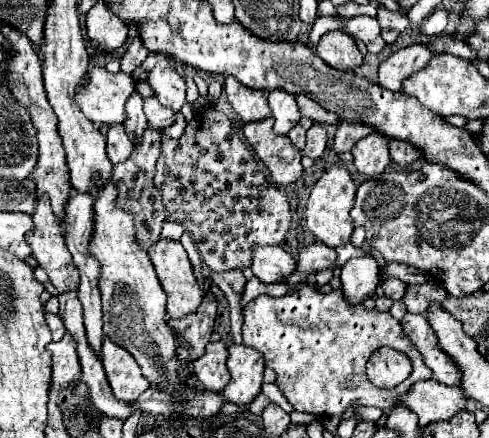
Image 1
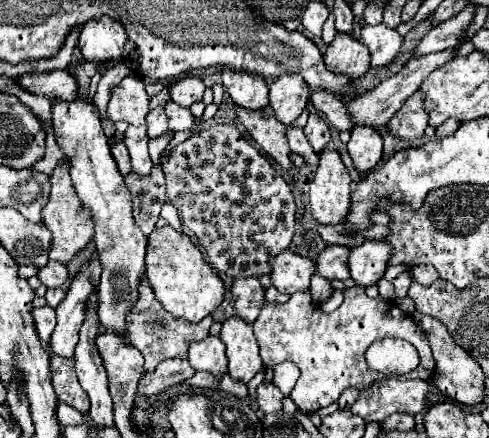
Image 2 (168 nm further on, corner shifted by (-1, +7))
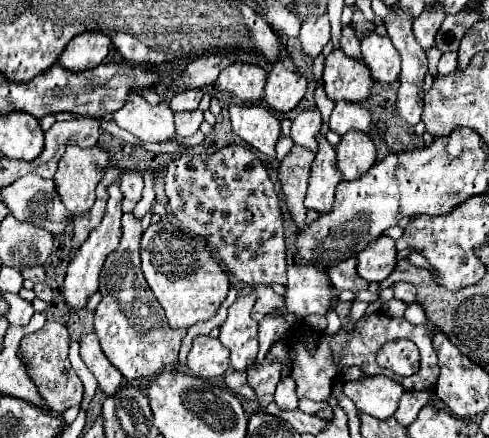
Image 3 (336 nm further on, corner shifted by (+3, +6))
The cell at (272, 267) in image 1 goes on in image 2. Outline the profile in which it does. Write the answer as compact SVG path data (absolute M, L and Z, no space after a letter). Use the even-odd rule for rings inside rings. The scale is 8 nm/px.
M282 251L272 261L270 279L280 293L294 295L296 291L310 289L310 277L316 273L316 263L308 257L300 257L292 251Z

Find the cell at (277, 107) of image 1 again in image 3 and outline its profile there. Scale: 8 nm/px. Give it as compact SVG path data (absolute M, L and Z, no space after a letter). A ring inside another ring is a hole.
M290 58L278 60L274 68L268 74L264 100L268 106L276 112L290 112L298 106L298 102L304 98L306 92L306 78L300 74L300 70L294 66Z

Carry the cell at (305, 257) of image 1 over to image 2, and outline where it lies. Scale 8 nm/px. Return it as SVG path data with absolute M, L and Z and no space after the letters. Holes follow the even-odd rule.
M330 245L326 247L316 261L316 271L324 279L336 279L336 281L346 281L350 277L348 269L348 255L350 247L342 245Z

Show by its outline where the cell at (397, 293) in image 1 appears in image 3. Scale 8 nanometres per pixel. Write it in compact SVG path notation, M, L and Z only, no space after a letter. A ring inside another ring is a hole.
M396 282L392 286L392 290L394 290L394 298L398 298L398 300L402 300L406 304L412 304L416 300L416 290L408 282Z

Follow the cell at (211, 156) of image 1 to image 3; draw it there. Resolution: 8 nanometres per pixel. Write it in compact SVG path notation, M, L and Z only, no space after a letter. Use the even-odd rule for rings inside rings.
M230 144L230 146L224 146L220 148L218 152L214 154L196 154L196 156L190 156L190 154L182 154L180 158L174 158L170 162L170 166L166 168L166 176L164 176L164 182L166 182L166 196L168 196L168 204L170 204L170 210L172 214L176 216L176 220L180 222L180 228L190 232L190 234L196 234L196 236L202 236L208 246L212 246L214 254L224 262L226 270L236 276L238 280L242 280L244 284L252 286L256 282L260 284L284 284L284 278L286 278L286 242L284 242L284 220L282 220L282 210L280 210L280 196L276 194L274 190L274 182L270 180L268 176L268 168L260 162L260 158L246 146L236 146L236 144Z

